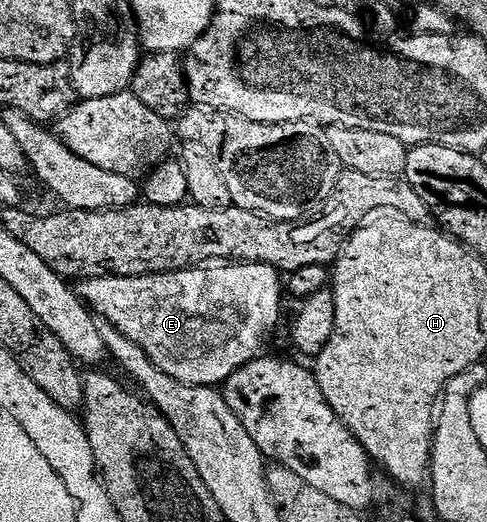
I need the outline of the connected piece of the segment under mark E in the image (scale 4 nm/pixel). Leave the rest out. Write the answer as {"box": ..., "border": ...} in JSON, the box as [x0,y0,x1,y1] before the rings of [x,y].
{"box":[76,261,284,387],"border":[[[214,261],[209,265],[195,265],[186,268],[185,271],[163,271],[161,273],[143,273],[140,275],[95,275],[86,277],[77,284],[76,290],[82,302],[90,308],[91,312],[99,319],[107,319],[124,337],[136,341],[144,353],[158,368],[168,377],[176,377],[184,385],[200,385],[201,387],[214,387],[225,382],[225,379],[238,367],[243,367],[249,359],[255,358],[263,350],[262,342],[266,339],[266,334],[278,323],[278,318],[282,315],[282,285],[284,289],[284,279],[277,267],[272,263],[261,261]]]}

